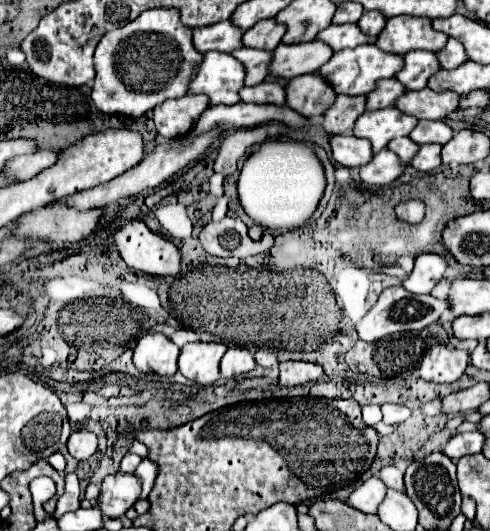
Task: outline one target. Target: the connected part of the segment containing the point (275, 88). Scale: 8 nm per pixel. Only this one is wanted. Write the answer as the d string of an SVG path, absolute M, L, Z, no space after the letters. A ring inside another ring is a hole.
M261 82L253 88L241 88L239 90L241 102L253 102L253 104L275 104L281 106L285 102L285 90L277 82Z

